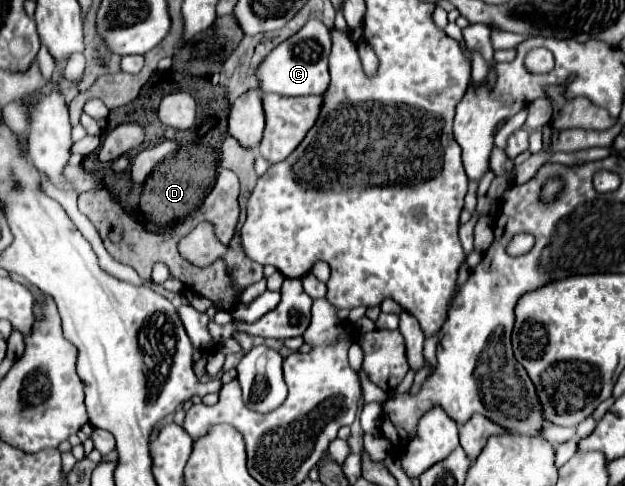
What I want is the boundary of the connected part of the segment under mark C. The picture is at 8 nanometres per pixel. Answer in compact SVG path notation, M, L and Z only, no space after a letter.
M316 20L304 24L304 28L274 48L268 58L258 66L260 88L262 92L272 92L280 96L322 96L328 90L330 74L328 74L328 54L332 50L330 30Z

